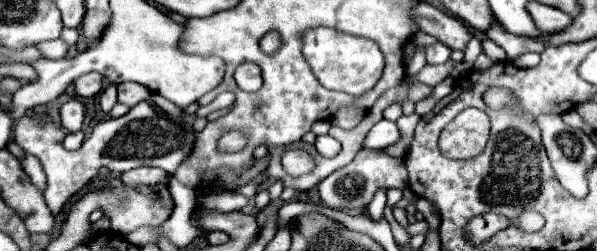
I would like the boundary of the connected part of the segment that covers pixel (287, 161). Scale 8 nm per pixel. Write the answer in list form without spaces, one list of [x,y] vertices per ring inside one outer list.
[[[287,150],[281,156],[281,164],[287,174],[291,176],[303,176],[315,168],[313,158],[305,150]]]

